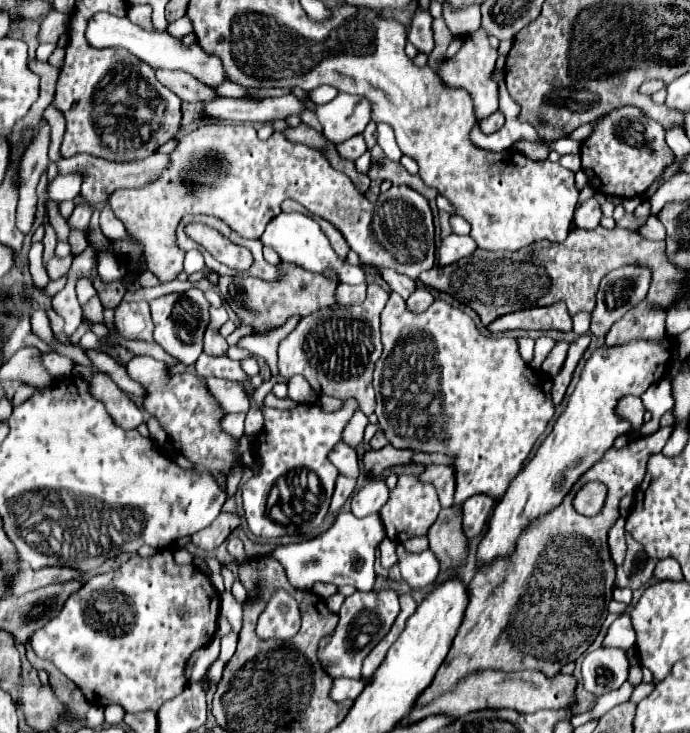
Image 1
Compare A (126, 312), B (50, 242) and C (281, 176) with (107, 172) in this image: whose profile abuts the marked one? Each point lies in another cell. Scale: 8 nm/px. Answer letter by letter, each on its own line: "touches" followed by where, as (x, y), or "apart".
A: apart
B: apart
C: touches (127, 188)

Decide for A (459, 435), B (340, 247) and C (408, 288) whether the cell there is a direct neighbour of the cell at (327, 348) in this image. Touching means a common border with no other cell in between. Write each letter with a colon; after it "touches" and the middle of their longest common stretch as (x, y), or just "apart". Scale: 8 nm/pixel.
A: touches (381, 353)
B: apart
C: touches (385, 286)

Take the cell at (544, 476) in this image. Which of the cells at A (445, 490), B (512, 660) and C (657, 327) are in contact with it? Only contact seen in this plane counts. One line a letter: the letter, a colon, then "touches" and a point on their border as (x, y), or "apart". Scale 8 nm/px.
A: apart
B: touches (524, 533)
C: touches (634, 340)

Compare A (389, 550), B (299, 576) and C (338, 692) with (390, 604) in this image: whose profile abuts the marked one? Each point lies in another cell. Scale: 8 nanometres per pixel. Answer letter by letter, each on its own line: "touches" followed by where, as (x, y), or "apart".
A: apart
B: touches (365, 591)
C: touches (347, 677)

